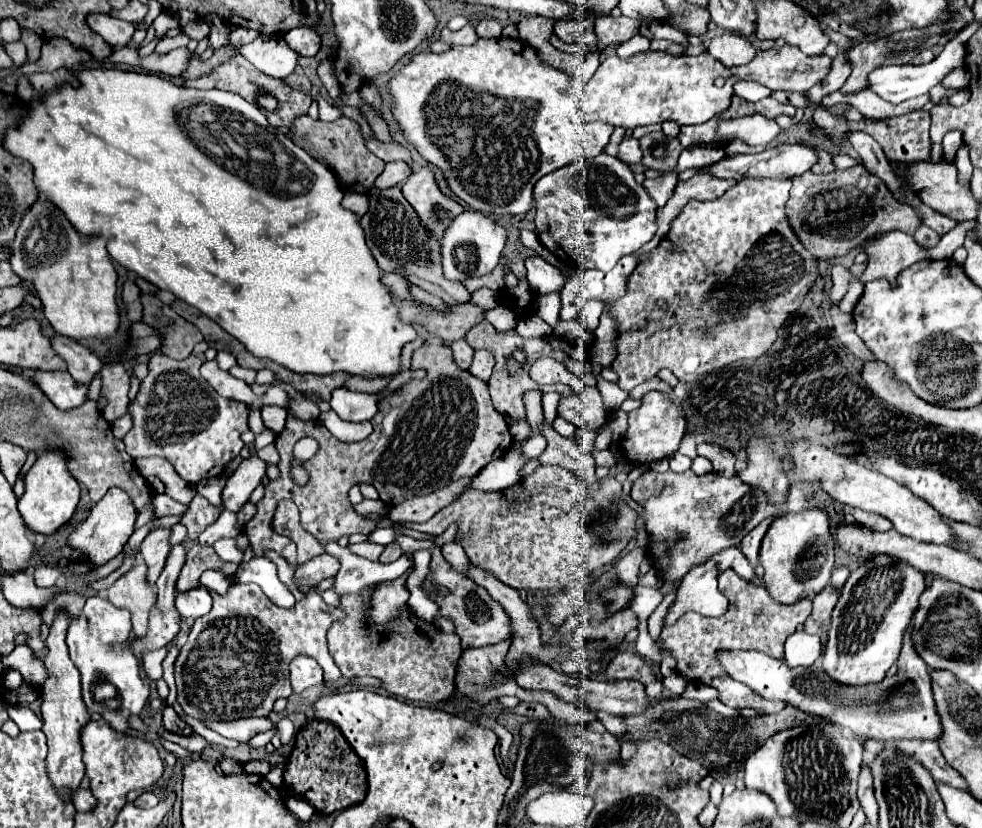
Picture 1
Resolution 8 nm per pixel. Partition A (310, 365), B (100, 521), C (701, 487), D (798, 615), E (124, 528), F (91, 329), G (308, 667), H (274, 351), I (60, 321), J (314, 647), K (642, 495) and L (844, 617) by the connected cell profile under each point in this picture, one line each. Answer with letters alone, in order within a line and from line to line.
A H
B E
C K
D
F I
G
J
L

